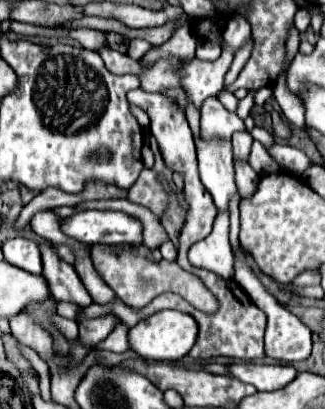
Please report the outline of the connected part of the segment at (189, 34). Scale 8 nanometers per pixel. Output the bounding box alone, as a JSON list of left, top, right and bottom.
[143,27,197,63]

